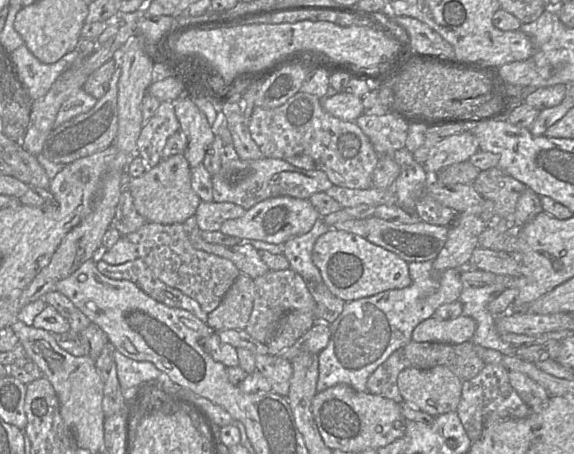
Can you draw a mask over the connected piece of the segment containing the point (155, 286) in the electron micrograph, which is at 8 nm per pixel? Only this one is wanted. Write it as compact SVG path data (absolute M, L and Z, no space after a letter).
M139 257L121 265L110 265L101 260L96 263L96 267L100 273L111 279L133 282L151 298L168 307L189 311L204 323L208 319L208 314L196 300L160 281Z

